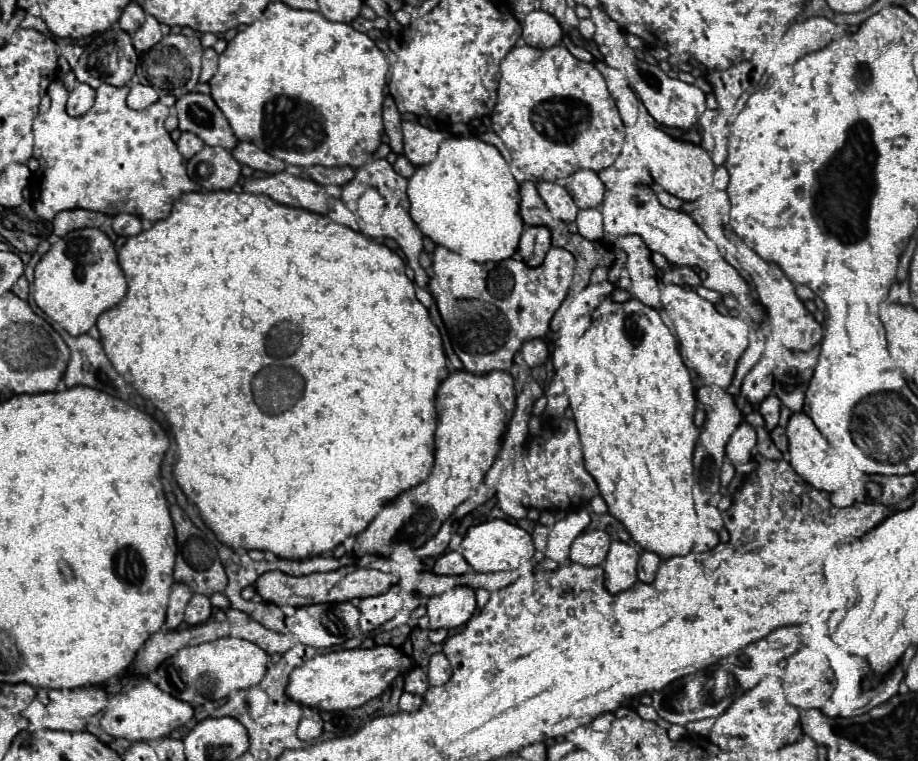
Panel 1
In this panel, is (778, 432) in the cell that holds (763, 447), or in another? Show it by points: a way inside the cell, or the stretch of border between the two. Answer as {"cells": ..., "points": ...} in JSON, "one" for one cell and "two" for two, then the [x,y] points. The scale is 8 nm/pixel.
{"cells":"two","points":[[769,436],[774,441],[774,444],[780,450],[783,450],[787,455]]}

